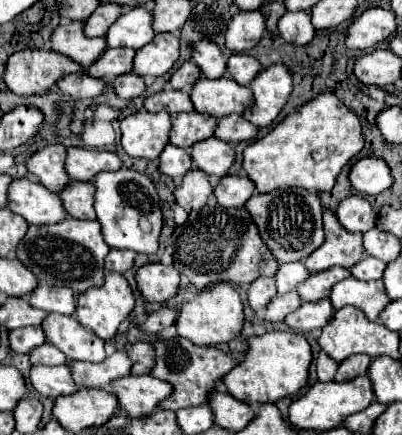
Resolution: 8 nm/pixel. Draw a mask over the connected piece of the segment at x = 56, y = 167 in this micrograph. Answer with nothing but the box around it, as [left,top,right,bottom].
[27,145,69,193]

